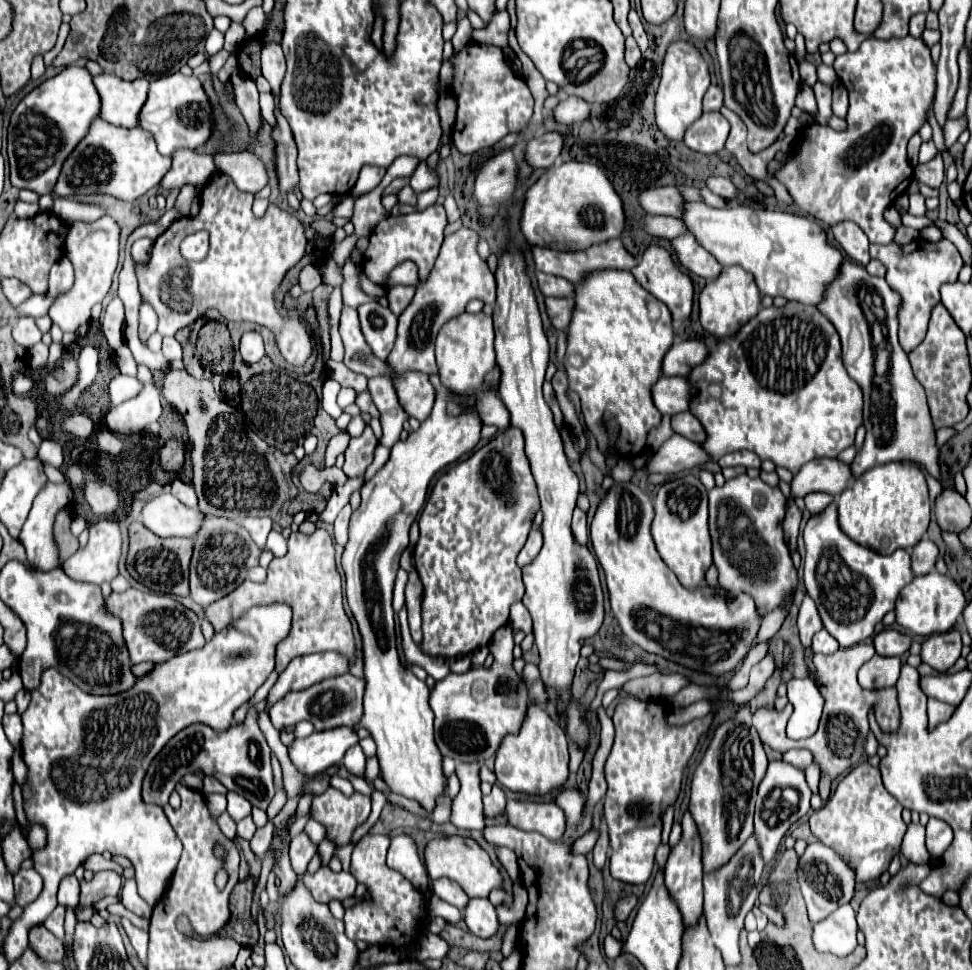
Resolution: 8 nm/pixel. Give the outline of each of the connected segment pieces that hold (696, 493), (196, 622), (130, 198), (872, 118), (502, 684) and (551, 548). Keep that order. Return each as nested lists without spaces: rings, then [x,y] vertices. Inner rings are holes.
[[[685,474],[665,482],[655,498],[655,520],[651,526],[655,546],[663,562],[677,574],[687,588],[697,588],[705,582],[705,572],[711,568],[711,536],[708,526],[707,490],[697,476]]]
[[[129,588],[127,592],[121,594],[113,592],[105,602],[107,608],[111,608],[111,612],[115,612],[115,616],[123,620],[123,636],[133,664],[145,660],[161,664],[175,656],[205,646],[205,638],[201,634],[201,620],[197,618],[197,614],[179,604],[169,594],[141,592],[137,588]]]
[[[105,120],[91,124],[91,132],[79,142],[75,154],[67,158],[59,182],[55,186],[57,196],[87,196],[87,194],[107,194],[123,202],[135,202],[151,188],[159,186],[161,178],[171,170],[173,158],[163,156],[157,150],[157,142],[151,132],[143,128],[119,128]]]
[[[913,36],[895,40],[867,38],[857,52],[837,56],[833,66],[839,74],[839,80],[849,90],[849,112],[845,118],[847,128],[843,132],[835,132],[815,130],[815,124],[805,126],[797,136],[791,160],[783,164],[775,176],[789,190],[793,202],[803,212],[813,214],[827,226],[851,220],[867,234],[869,242],[889,244],[895,238],[897,228],[883,218],[883,212],[909,188],[905,182],[913,178],[913,168],[907,160],[907,142],[925,122],[925,112],[931,106],[935,94],[935,68],[929,56],[929,48],[923,44],[923,40]]]
[[[511,624],[499,628],[495,632],[489,650],[495,656],[493,664],[489,668],[471,668],[465,674],[449,674],[445,680],[437,682],[429,706],[435,714],[435,740],[443,756],[453,758],[455,762],[485,762],[491,756],[497,754],[501,742],[509,734],[517,734],[525,716],[527,716],[527,706],[529,706],[529,684],[523,680],[521,674],[513,670],[513,630]]]
[[[519,248],[505,250],[499,258],[497,270],[497,302],[493,308],[495,322],[495,352],[497,366],[501,368],[499,398],[511,414],[511,426],[517,426],[525,434],[525,452],[531,462],[531,472],[541,498],[543,512],[543,548],[527,566],[523,566],[523,584],[525,596],[523,604],[529,608],[533,618],[535,644],[539,648],[539,672],[547,690],[547,714],[561,722],[559,702],[571,698],[571,684],[575,666],[579,662],[581,640],[591,638],[599,632],[605,608],[603,608],[603,590],[597,570],[597,558],[593,552],[579,544],[571,530],[571,514],[579,494],[579,480],[569,466],[569,460],[563,452],[563,440],[559,428],[553,422],[553,414],[543,400],[543,380],[549,362],[549,342],[543,332],[541,314],[537,298],[527,276],[525,254]]]

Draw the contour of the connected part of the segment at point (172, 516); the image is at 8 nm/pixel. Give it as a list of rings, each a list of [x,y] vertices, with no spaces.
[[[161,494],[143,508],[143,524],[161,538],[185,536],[195,538],[203,524],[203,512],[189,508],[173,494]]]

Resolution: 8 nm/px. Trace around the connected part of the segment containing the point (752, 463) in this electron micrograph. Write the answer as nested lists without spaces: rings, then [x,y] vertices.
[[[733,452],[733,454],[725,454],[723,458],[719,458],[719,466],[727,468],[727,466],[743,466],[743,468],[759,468],[761,460],[757,454],[753,452]]]

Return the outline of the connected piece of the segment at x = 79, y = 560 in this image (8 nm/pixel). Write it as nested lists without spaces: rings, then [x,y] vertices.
[[[99,520],[89,526],[89,544],[63,562],[63,572],[79,582],[101,586],[119,576],[121,528],[115,520]]]

